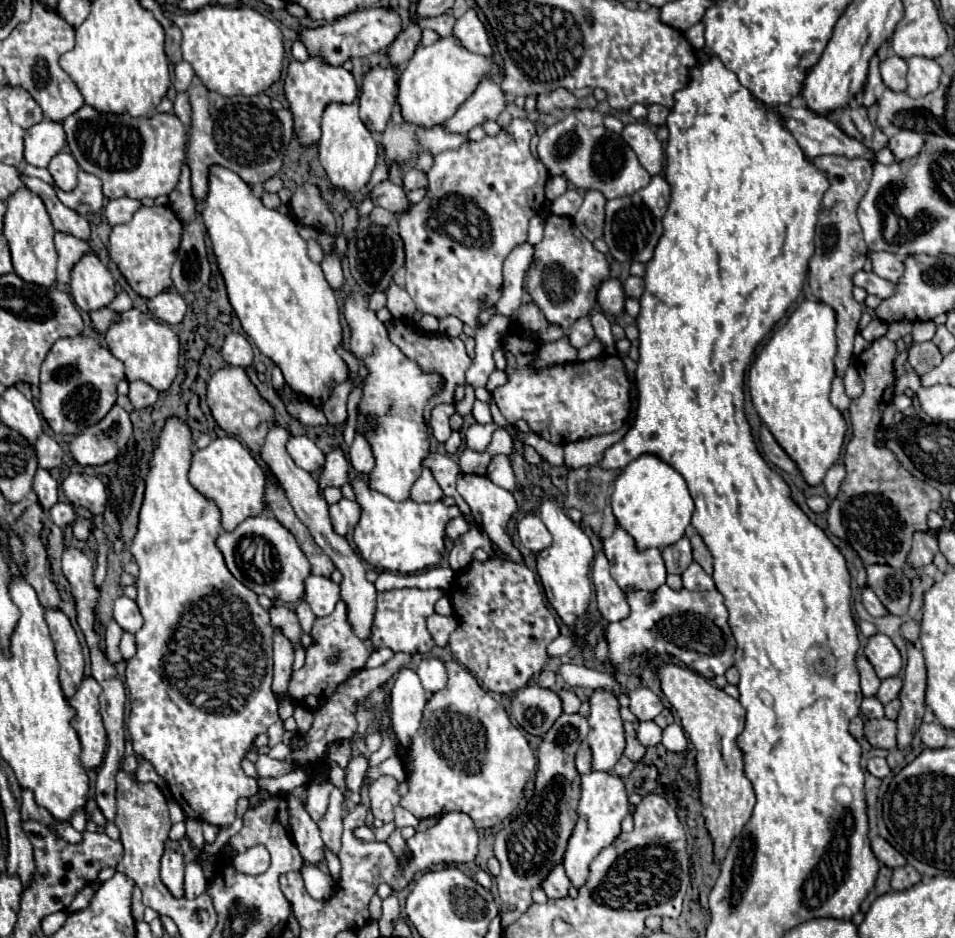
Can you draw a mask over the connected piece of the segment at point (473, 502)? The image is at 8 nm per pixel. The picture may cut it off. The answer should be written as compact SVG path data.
M460 473L460 479L458 479L458 493L464 497L464 501L470 505L472 509L472 515L474 515L474 521L476 525L480 525L480 529L490 537L490 541L498 547L498 551L512 563L524 563L522 559L522 553L514 547L512 543L512 537L508 535L508 523L514 515L514 511L518 509L516 505L516 499L510 491L498 487L496 483L492 483L486 475L466 475L466 473Z

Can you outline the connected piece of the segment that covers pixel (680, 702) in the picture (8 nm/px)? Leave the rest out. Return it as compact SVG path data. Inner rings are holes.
M662 663L658 665L658 679L666 699L680 715L682 727L696 749L702 815L706 819L708 833L714 841L714 859L722 861L728 853L728 847L732 845L732 839L736 839L742 827L748 823L756 803L752 785L742 773L742 751L736 745L736 737L744 729L746 711L740 701L732 699L722 689L714 687L708 679L686 667Z

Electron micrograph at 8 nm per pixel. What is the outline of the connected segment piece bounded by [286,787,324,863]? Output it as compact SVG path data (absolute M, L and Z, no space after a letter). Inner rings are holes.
M304 787L292 789L286 795L286 799L288 799L288 819L290 819L290 827L292 827L292 837L294 837L294 843L300 851L302 859L306 859L310 863L322 861L324 843L320 839L318 825L312 821L308 811L304 811Z

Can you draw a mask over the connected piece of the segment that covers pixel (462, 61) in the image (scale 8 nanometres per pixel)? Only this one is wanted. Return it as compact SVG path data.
M454 35L438 39L428 47L418 47L402 71L398 85L398 103L402 107L402 115L408 123L414 125L442 125L476 91L484 77L494 75L500 75L498 65L490 57L468 51Z

